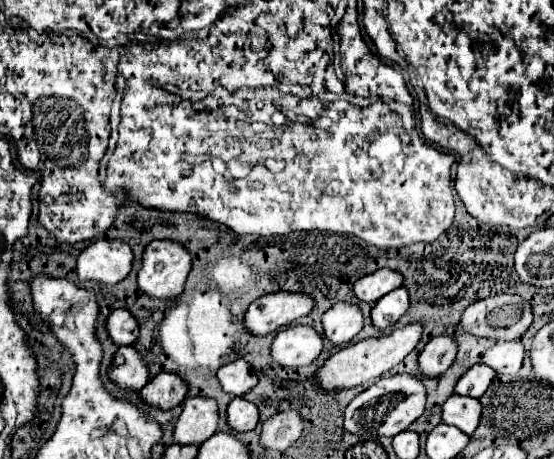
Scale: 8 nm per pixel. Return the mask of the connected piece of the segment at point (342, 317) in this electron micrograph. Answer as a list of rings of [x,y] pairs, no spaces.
[[[336,303],[322,315],[324,335],[334,345],[350,343],[364,325],[364,315],[358,305],[352,303]]]

